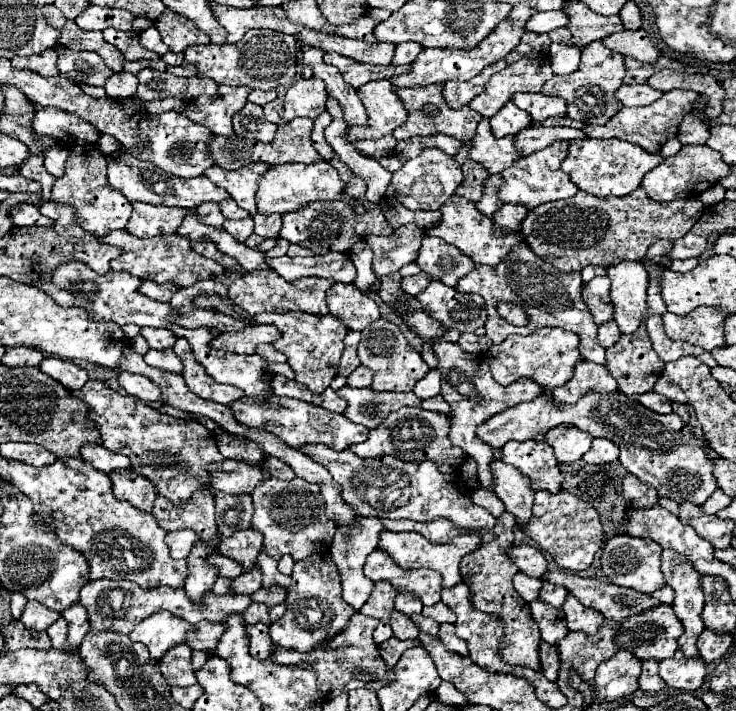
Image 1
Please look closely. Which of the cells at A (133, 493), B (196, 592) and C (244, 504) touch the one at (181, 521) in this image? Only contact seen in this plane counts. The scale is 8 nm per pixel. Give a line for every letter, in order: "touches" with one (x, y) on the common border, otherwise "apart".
A: touches (153, 503)
B: touches (206, 543)
C: touches (215, 519)

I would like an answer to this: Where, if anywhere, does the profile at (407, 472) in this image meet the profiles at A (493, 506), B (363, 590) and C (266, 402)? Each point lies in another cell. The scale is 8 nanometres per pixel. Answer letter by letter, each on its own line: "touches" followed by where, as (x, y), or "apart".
A: touches (480, 506)
B: touches (370, 516)
C: touches (323, 444)

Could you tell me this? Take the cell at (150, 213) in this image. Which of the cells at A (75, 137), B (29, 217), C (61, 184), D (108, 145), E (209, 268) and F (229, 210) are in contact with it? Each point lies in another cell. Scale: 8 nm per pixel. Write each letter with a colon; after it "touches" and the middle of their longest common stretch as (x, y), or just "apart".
A: apart
B: apart
C: touches (130, 215)
D: apart
E: touches (148, 237)
F: apart

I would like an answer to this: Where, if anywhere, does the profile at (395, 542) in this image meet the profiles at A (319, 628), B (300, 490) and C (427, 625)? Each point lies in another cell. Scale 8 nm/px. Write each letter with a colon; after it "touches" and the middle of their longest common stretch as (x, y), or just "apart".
A: apart
B: apart
C: apart

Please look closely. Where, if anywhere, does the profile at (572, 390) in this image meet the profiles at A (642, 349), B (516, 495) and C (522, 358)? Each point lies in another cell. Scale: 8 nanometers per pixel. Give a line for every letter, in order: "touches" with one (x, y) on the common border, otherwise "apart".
A: touches (612, 376)
B: apart
C: touches (569, 379)

